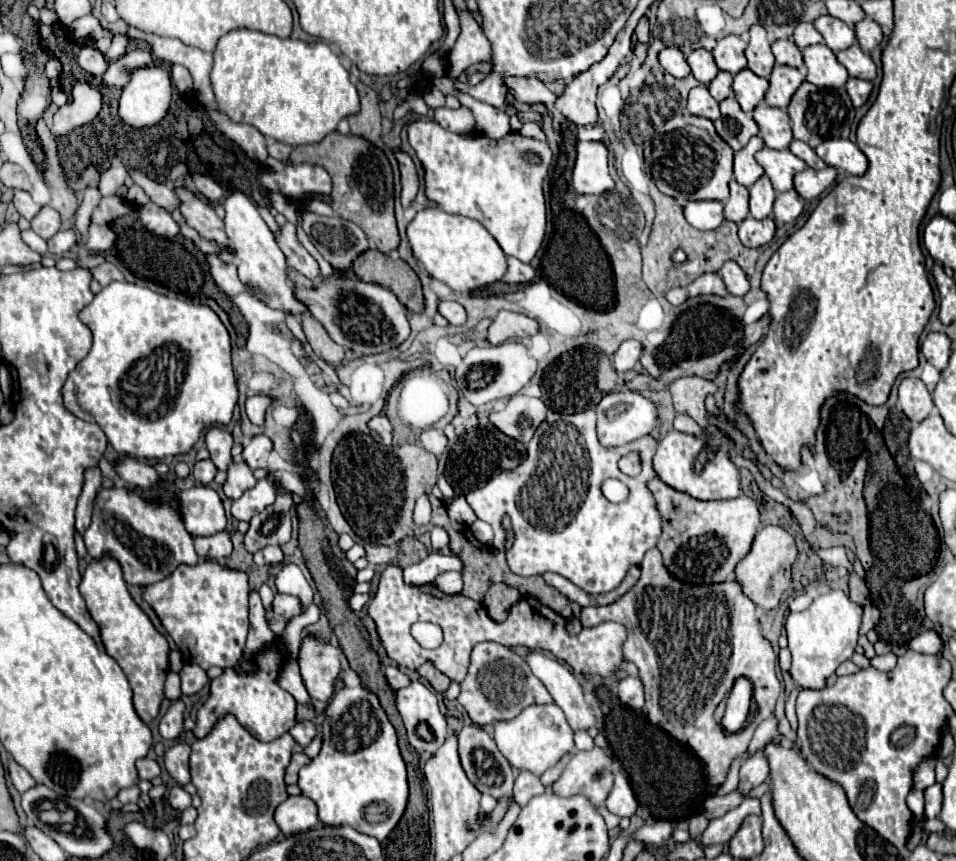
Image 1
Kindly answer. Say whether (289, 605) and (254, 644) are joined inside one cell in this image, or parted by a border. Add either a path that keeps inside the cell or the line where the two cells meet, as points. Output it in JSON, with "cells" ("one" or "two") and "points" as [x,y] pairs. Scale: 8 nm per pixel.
{"cells":"two","points":[[265,611],[265,618],[266,623],[268,623],[268,627],[270,627],[270,629],[274,633],[276,633],[276,635],[279,636]]}

